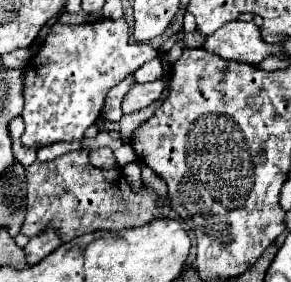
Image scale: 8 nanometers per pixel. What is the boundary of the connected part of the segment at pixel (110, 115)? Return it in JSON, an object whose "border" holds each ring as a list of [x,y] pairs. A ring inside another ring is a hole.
{"border":[[[129,75],[127,79],[123,79],[121,83],[117,83],[117,87],[107,93],[105,107],[103,107],[103,119],[105,119],[105,121],[117,123],[117,121],[121,119],[121,115],[123,115],[123,113],[121,113],[121,101],[123,101],[125,93],[133,87],[133,85],[129,85],[129,83],[135,83],[131,75]]]}

